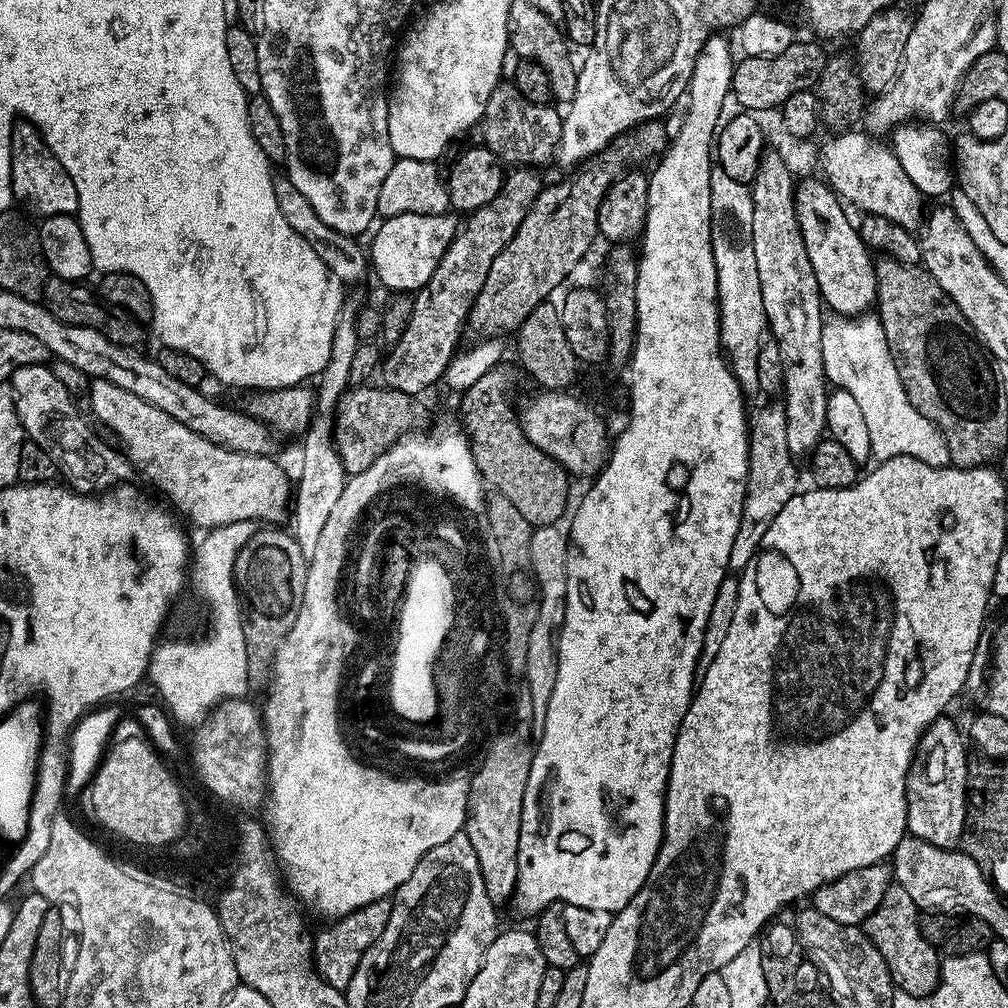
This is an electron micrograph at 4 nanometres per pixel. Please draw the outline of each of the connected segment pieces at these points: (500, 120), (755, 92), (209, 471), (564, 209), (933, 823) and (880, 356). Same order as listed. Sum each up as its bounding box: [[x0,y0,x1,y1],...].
[[480,82,562,166],[731,43,828,114],[86,380,289,530],[467,122,666,337],[906,714,968,849],[822,315,949,468]]

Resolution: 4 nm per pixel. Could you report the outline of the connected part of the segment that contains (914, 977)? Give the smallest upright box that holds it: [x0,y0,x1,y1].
[862,886,942,996]

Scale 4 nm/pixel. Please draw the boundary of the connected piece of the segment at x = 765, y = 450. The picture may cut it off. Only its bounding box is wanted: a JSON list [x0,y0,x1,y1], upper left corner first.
[728,405,798,573]

